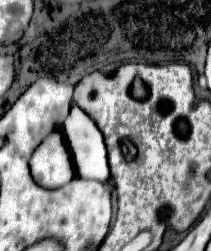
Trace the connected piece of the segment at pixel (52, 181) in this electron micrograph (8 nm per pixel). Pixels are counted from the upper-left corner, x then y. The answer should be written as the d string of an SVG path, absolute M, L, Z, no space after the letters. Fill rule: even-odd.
M51 132L31 154L29 160L33 180L43 188L59 188L73 178L71 156L65 148L63 134Z

